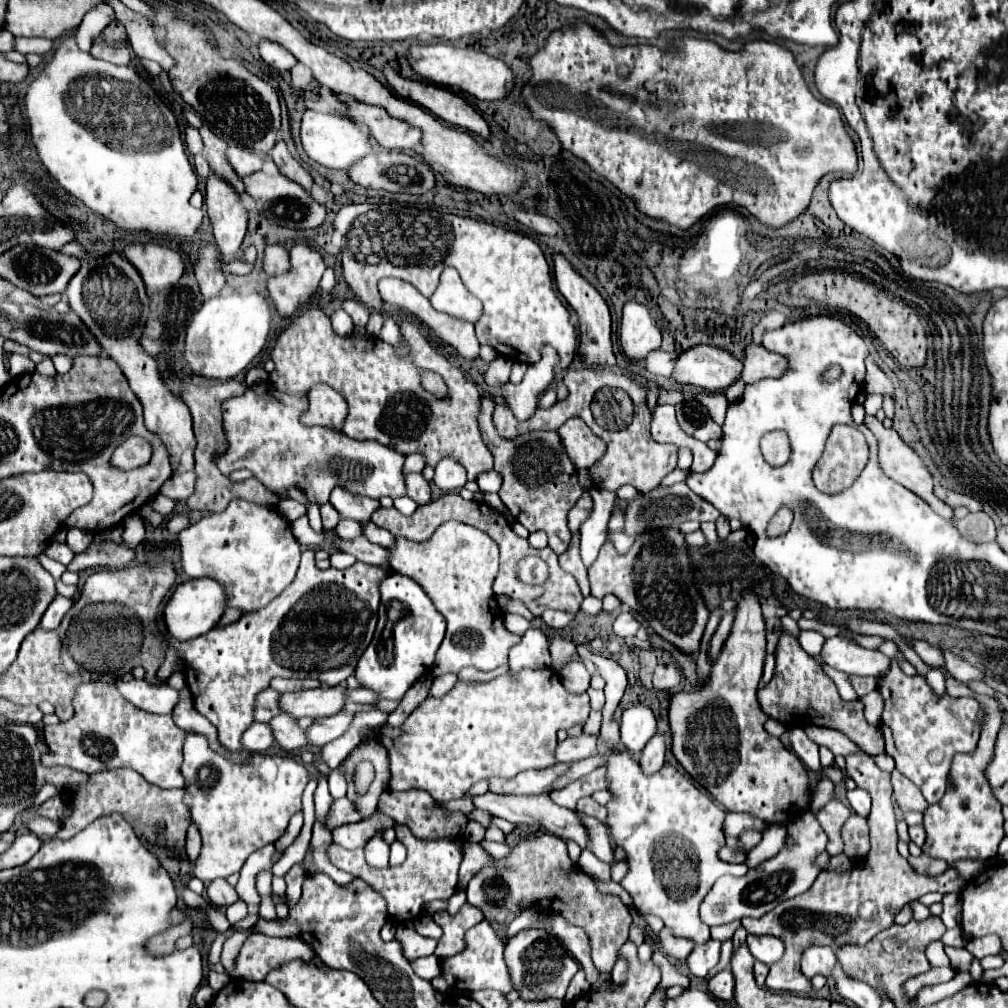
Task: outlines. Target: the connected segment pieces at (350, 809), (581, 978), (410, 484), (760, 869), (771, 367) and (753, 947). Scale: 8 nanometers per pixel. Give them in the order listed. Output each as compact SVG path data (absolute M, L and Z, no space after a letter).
M334 799L332 805L330 805L330 811L328 811L328 817L326 817L326 829L336 829L344 823L354 823L354 821L360 821L362 815L358 815L356 807L346 799Z
M579 969L569 984L564 1000L567 1003L572 1003L572 1001L577 999L576 997L584 996L589 991L590 984L586 980L583 969Z
M410 473L406 477L406 495L418 505L426 505L430 501L430 485L420 473Z
M806 811L800 819L790 823L788 835L792 837L792 845L782 847L780 853L776 857L772 857L770 861L764 861L758 867L750 869L744 877L724 875L714 883L714 887L710 889L710 893L706 895L706 899L700 905L700 919L706 925L710 925L710 927L724 925L724 923L744 919L744 917L758 919L758 917L766 915L768 911L772 911L784 899L792 899L812 887L816 875L820 873L818 867L814 867L814 859L826 847L828 837L812 811Z
M754 343L746 345L744 357L742 357L744 369L742 369L742 381L746 385L756 383L766 377L778 377L782 371L786 371L786 359L778 353L772 353L764 347L758 347Z
M748 935L746 945L754 959L762 963L774 963L784 955L784 943L772 935Z

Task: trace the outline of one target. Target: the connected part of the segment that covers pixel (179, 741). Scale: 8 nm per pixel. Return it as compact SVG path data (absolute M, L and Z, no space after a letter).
M104 681L82 683L74 695L74 717L44 729L52 763L76 771L96 773L106 769L128 767L138 771L146 781L162 789L184 788L180 771L186 731L174 725L172 715L152 715L126 701L118 689Z

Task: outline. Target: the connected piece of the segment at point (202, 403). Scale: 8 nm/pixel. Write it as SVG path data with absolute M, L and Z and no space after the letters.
M218 383L218 387L198 387L198 385L184 385L182 389L182 399L184 403L188 405L190 413L192 413L192 419L194 419L194 435L196 435L196 441L198 441L198 447L196 447L196 489L194 493L186 499L186 505L188 509L202 509L204 513L212 513L212 511L224 511L228 507L230 501L234 499L244 499L244 501L250 501L250 503L264 503L268 507L274 507L274 503L278 503L280 499L270 493L262 483L258 483L258 479L252 479L252 483L232 483L228 477L224 477L218 467L216 467L216 457L226 451L226 445L228 445L228 439L226 439L226 433L224 433L224 427L222 427L222 411L220 411L220 405L230 399L230 397L240 397L244 395L246 391L246 383Z

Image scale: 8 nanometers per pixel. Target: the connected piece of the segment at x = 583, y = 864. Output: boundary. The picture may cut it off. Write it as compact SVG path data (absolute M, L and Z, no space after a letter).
M582 850L578 866L590 876L596 876L603 881L611 880L610 866L600 861L590 850Z

